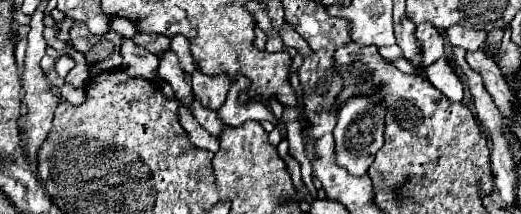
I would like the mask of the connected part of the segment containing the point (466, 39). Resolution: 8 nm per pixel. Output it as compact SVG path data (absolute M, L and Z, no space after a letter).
M452 26L452 28L446 28L444 30L450 44L454 46L460 46L468 52L474 52L474 50L480 50L482 44L486 42L486 32L480 32L480 30L472 30L472 28L464 28L464 26Z

